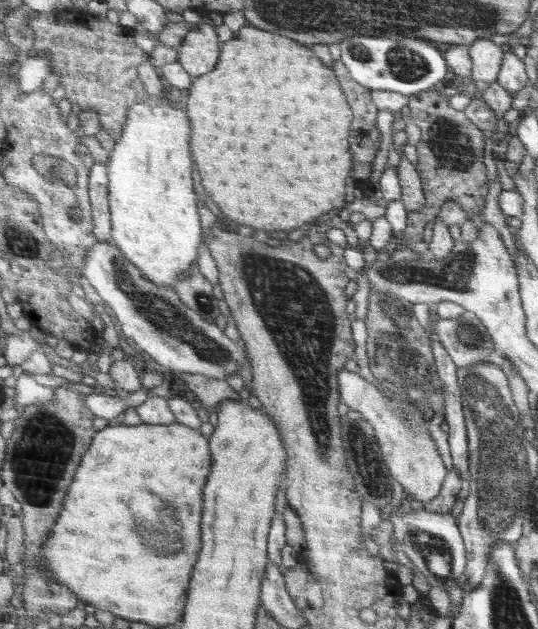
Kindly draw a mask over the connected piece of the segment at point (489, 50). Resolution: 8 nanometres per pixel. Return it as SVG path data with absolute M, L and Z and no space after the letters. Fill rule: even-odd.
M490 38L475 39L469 53L472 60L471 81L495 82L501 71L504 55L500 41Z

